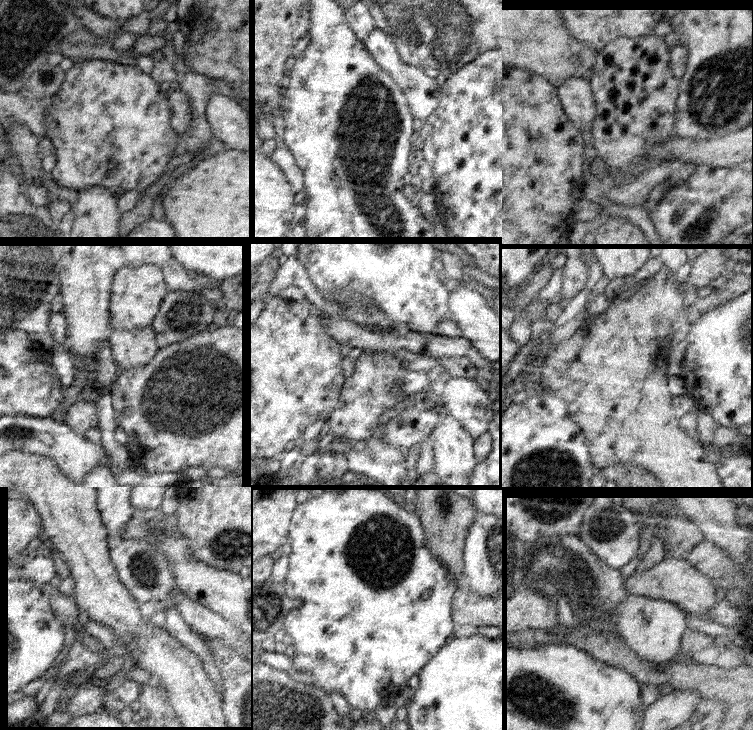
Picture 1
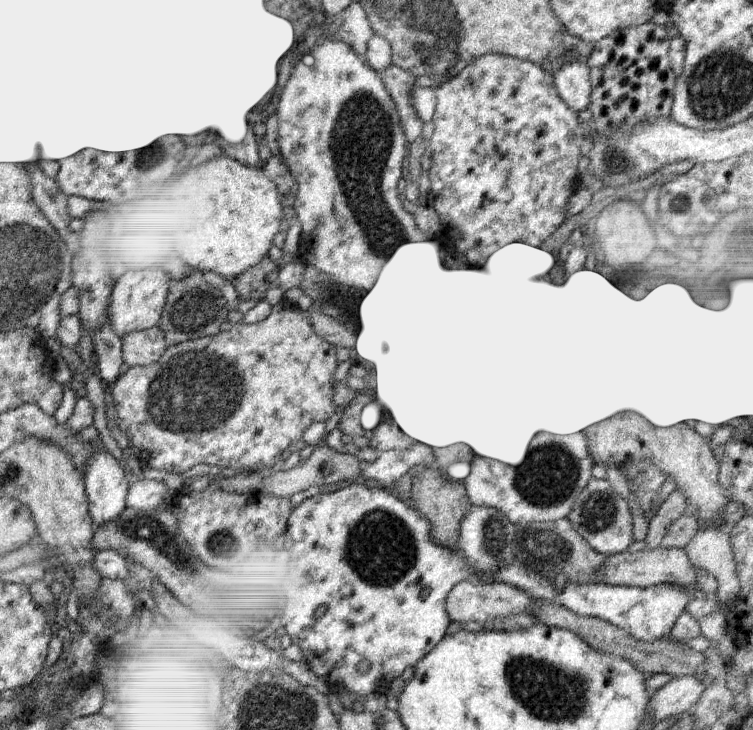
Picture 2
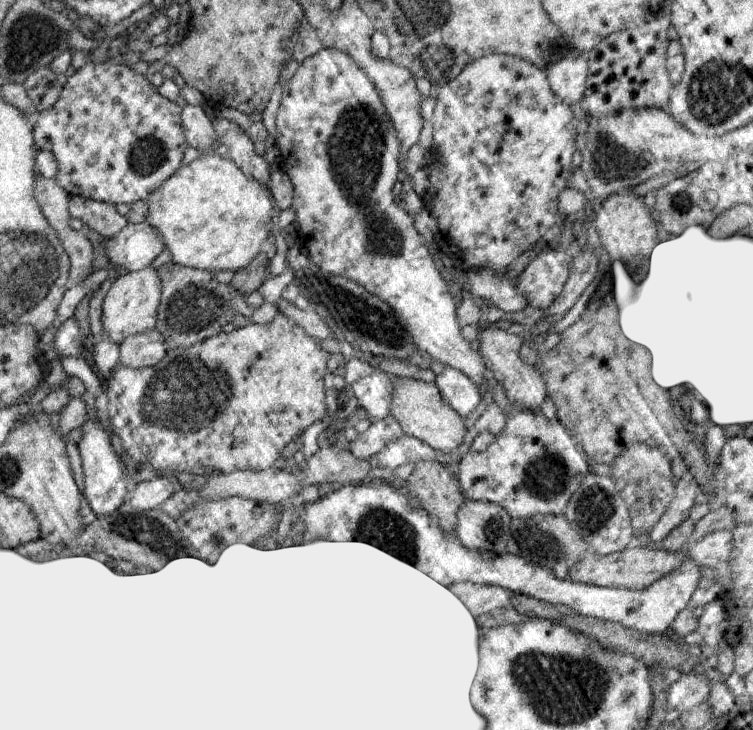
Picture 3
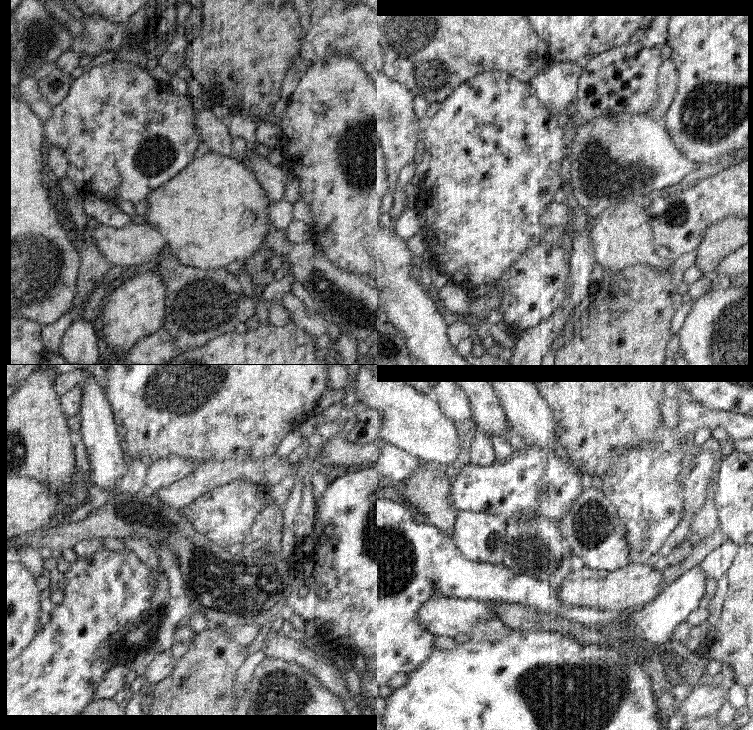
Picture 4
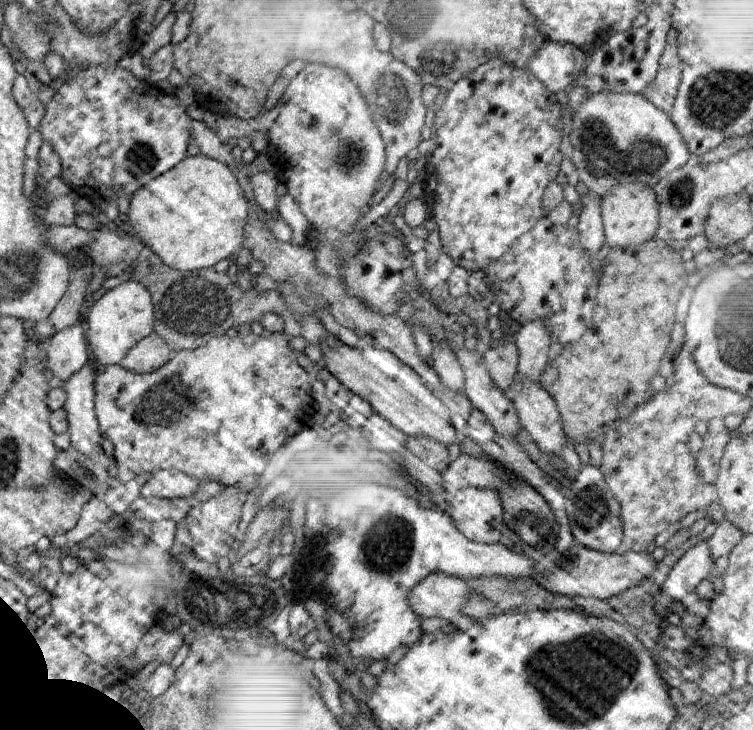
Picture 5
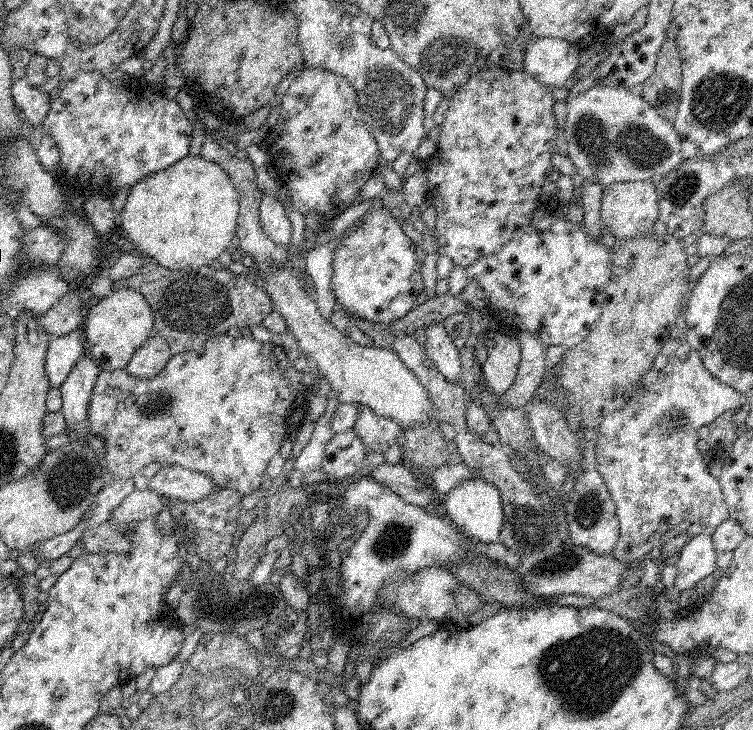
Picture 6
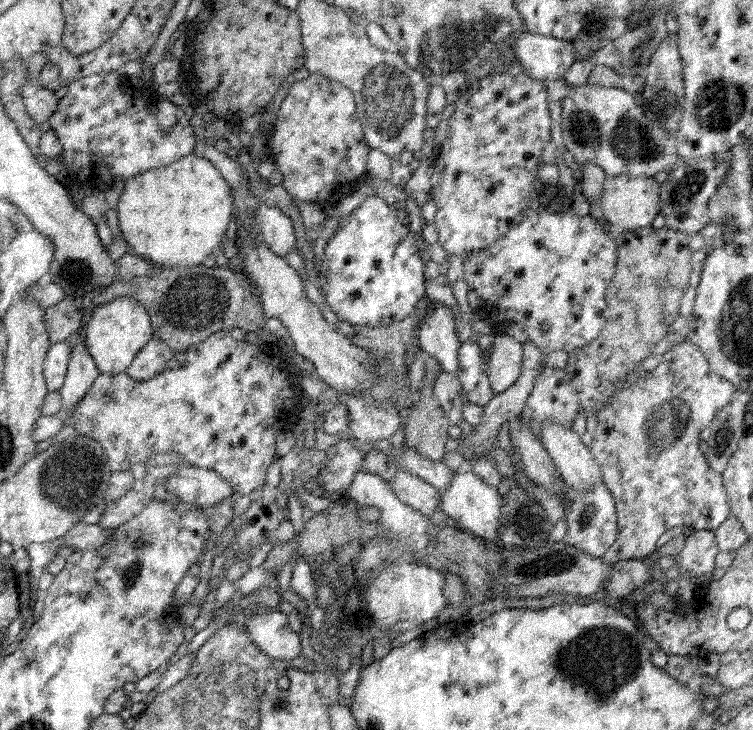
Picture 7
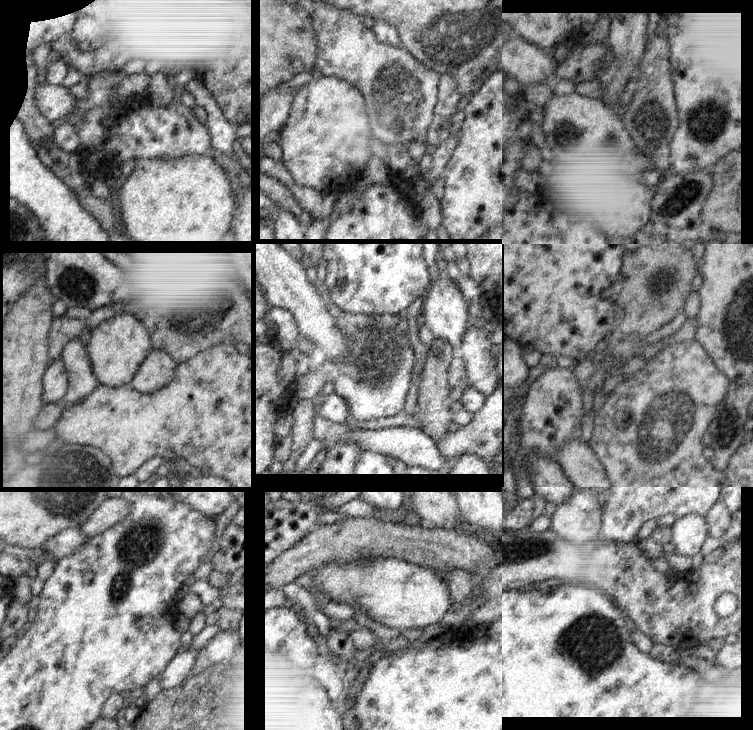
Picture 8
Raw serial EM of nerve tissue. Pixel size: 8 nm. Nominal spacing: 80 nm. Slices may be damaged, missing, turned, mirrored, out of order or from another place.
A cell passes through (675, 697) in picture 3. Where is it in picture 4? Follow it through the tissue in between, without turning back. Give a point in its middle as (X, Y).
(706, 700)

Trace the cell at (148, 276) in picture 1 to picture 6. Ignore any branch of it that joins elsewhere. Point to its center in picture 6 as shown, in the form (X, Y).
(121, 323)

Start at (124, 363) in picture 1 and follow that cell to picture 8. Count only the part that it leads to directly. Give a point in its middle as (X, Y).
(156, 373)

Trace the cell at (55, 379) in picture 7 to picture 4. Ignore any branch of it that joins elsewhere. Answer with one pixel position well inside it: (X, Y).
(79, 347)

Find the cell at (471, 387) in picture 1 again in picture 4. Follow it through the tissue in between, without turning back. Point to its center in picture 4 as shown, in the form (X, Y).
(454, 403)

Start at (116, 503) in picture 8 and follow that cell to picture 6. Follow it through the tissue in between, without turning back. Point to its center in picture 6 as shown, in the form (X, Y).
(143, 503)

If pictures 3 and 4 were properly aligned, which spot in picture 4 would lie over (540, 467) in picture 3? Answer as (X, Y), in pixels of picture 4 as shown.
(540, 484)

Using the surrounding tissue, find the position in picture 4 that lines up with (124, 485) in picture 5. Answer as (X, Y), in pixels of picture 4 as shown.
(131, 469)

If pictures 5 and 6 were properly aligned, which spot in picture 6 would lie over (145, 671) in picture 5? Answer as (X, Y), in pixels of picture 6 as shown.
(145, 671)

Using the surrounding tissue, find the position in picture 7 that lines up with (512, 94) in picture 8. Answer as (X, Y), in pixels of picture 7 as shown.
(524, 82)

